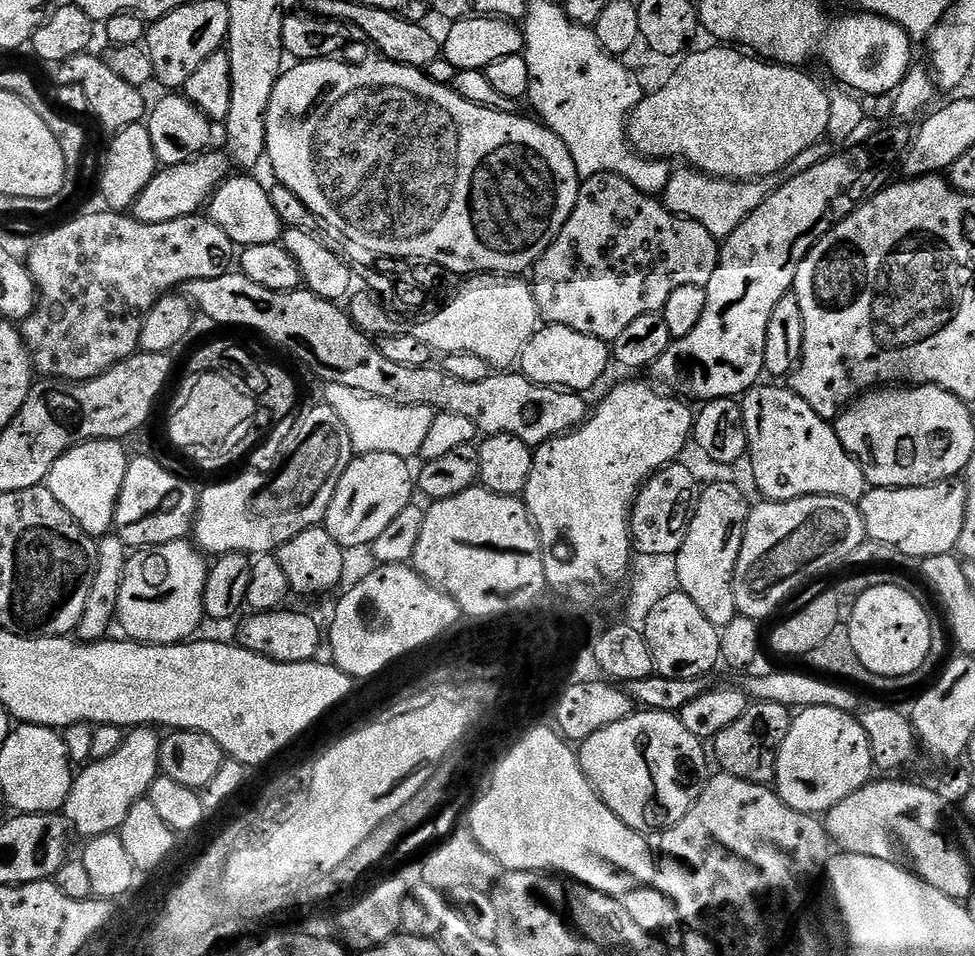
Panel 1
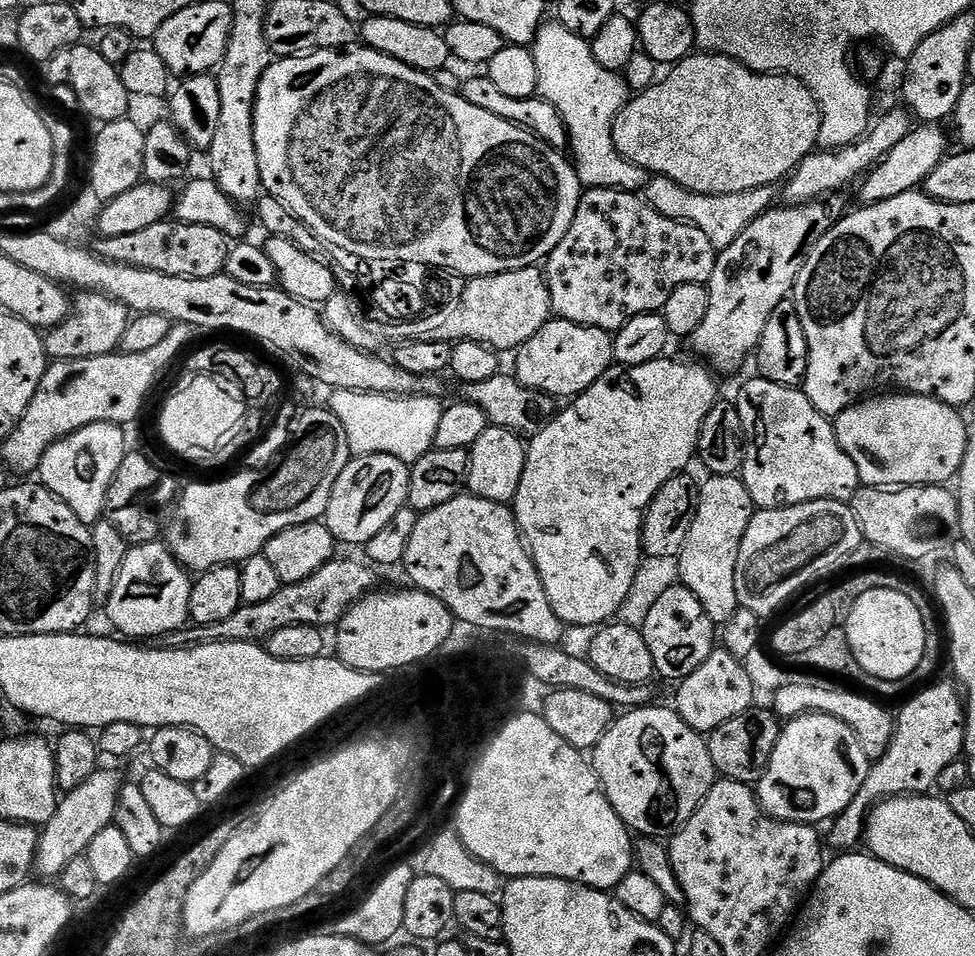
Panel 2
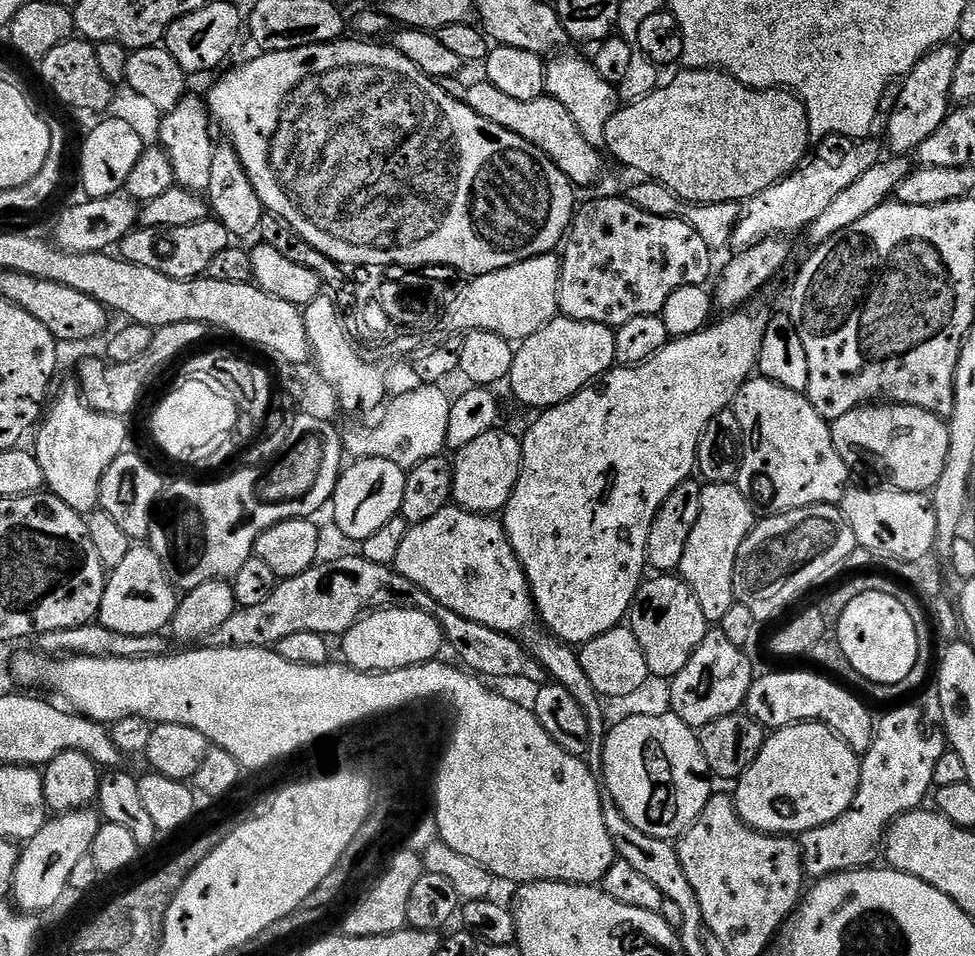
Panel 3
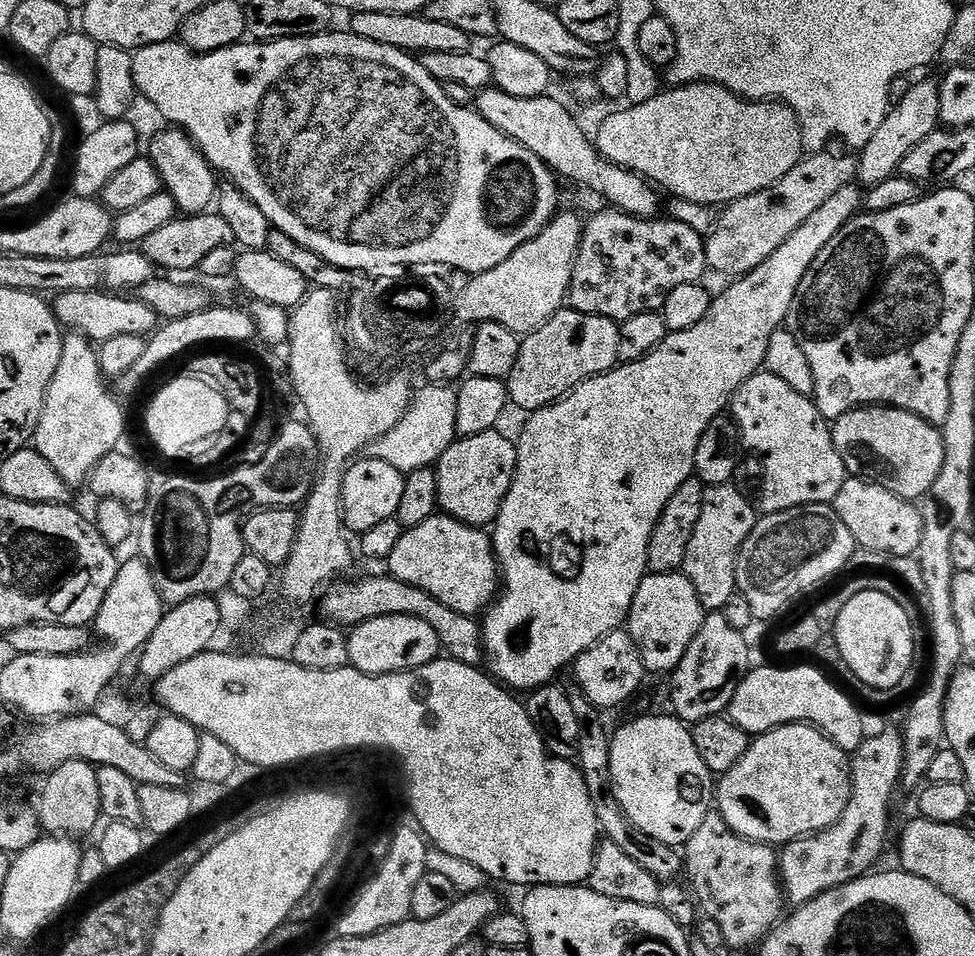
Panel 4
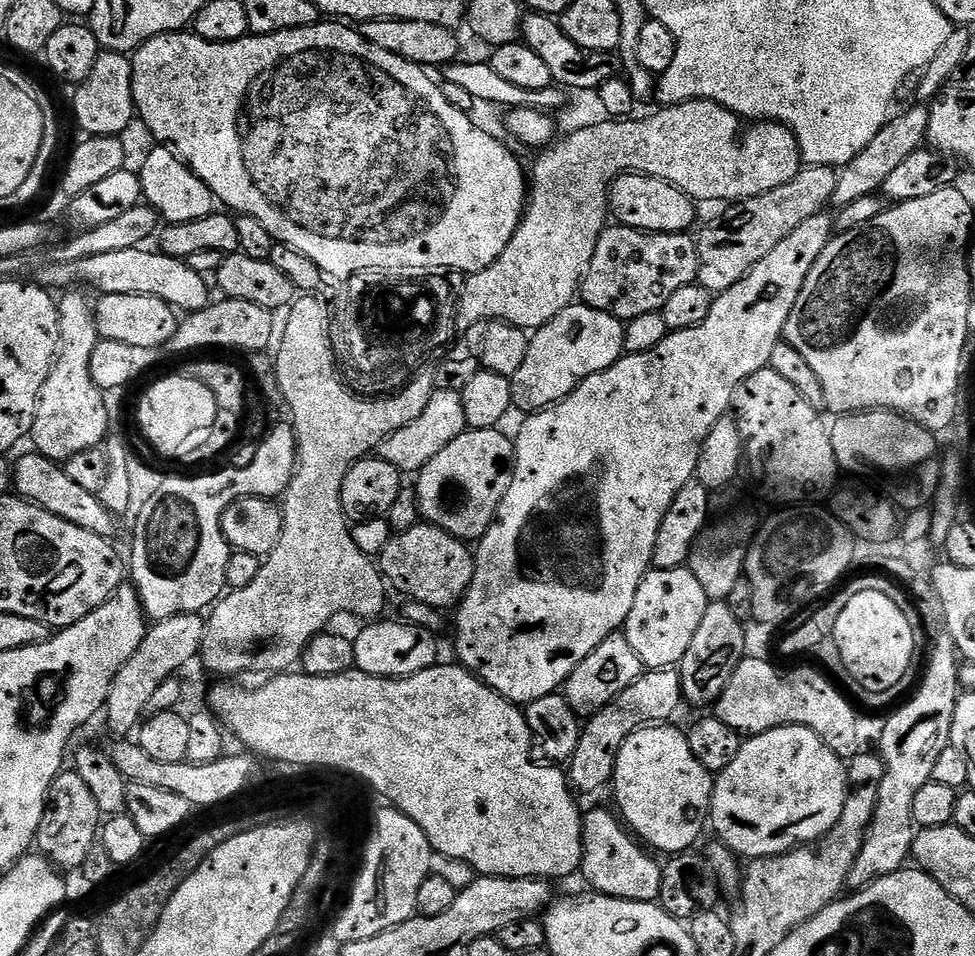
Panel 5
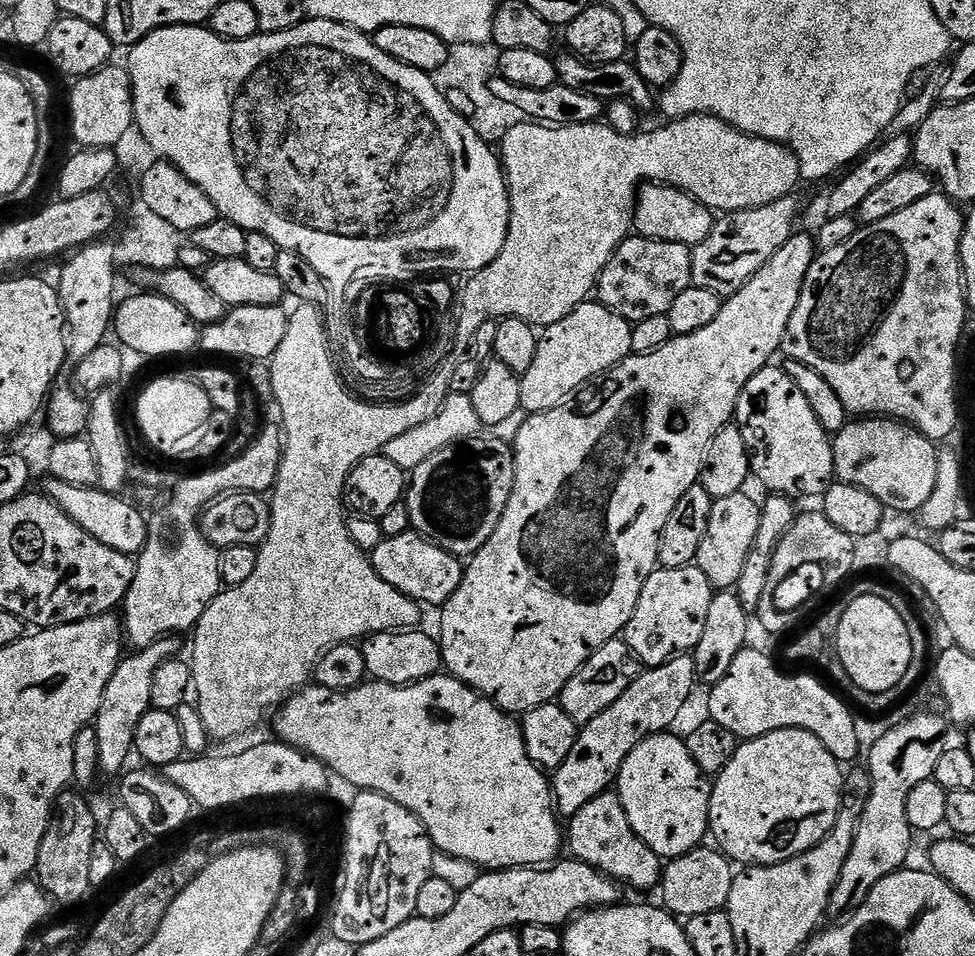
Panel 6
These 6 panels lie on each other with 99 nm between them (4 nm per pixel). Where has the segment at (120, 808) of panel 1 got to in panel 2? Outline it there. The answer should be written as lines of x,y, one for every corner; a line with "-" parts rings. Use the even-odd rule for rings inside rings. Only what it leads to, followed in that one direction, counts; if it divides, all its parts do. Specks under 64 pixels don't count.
97,770
90,778
86,778
82,786
78,786
78,790
67,793
57,803
54,818
50,818
50,822
43,825
38,836
35,866
35,871
44,875
41,877
59,877
66,862
72,861
75,856
85,855
90,842
94,842
94,834
100,833
103,828
109,827
115,821
122,779
120,780
116,772
104,771

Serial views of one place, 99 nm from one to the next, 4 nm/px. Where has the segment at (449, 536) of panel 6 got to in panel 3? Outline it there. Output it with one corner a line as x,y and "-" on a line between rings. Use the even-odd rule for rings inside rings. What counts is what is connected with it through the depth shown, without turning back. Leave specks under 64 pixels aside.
493,430
474,438
470,446
455,453
452,473
454,486
452,500
468,512
496,514
508,505
510,494
516,488
522,466
522,440
519,435
511,436
508,432

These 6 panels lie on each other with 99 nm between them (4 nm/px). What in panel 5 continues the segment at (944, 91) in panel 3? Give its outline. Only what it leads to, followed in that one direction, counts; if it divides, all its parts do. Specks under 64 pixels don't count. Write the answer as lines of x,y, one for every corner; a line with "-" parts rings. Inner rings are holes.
916,107
920,108
912,108
909,112
902,113
897,120
896,117
889,119
884,128
878,130
878,134
874,134
874,142
870,142
870,146
866,146
866,150
862,150
858,158
839,169
836,189
832,195
832,204
837,209
850,206
850,202
855,202
858,198
877,195
883,189
886,178
890,178
891,172
897,166
902,166
902,162
906,162
910,154
925,147
928,138
928,108

